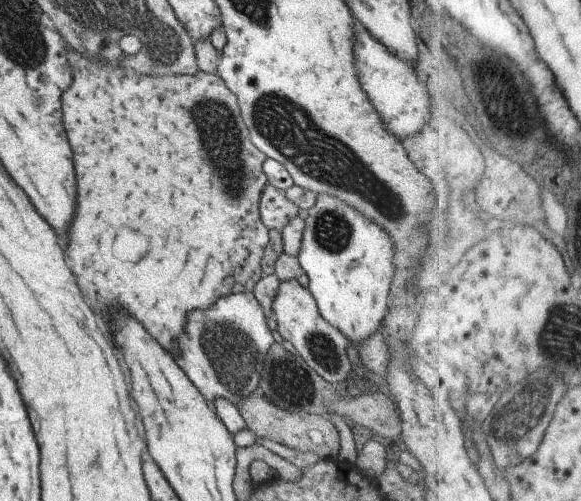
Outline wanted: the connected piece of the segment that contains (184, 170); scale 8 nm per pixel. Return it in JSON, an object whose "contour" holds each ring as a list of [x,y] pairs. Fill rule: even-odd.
{"contour":[[[67,45],[66,58],[68,64],[70,65],[70,70],[72,71],[73,81],[71,85],[67,88],[67,91],[63,93],[63,123],[65,123],[65,131],[67,131],[67,137],[71,141],[71,147],[73,147],[73,163],[75,163],[75,173],[77,173],[77,193],[79,193],[79,211],[75,213],[75,221],[73,221],[73,227],[71,227],[71,235],[69,235],[69,245],[65,249],[69,261],[71,261],[71,271],[79,277],[79,287],[89,303],[89,307],[99,313],[103,317],[103,321],[107,323],[109,321],[109,311],[113,309],[115,303],[121,303],[123,309],[127,309],[131,315],[135,315],[139,321],[143,321],[143,325],[147,327],[147,331],[151,333],[153,339],[159,339],[159,343],[175,358],[176,357],[176,344],[174,341],[179,337],[179,334],[184,330],[184,325],[186,322],[187,311],[191,310],[202,310],[212,306],[213,303],[217,302],[218,299],[224,298],[225,296],[231,295],[237,292],[253,292],[257,282],[264,276],[264,271],[261,265],[262,255],[264,254],[264,249],[270,240],[270,229],[265,227],[263,220],[260,218],[259,202],[262,194],[262,188],[268,183],[267,176],[262,170],[263,162],[268,158],[262,151],[259,151],[258,147],[251,141],[249,130],[241,117],[240,107],[238,104],[238,99],[236,95],[225,85],[225,82],[217,74],[208,74],[204,71],[197,70],[193,75],[172,75],[172,76],[160,76],[155,74],[152,76],[147,76],[145,74],[139,74],[131,68],[122,68],[119,66],[114,66],[105,60],[100,60],[95,58],[92,60],[87,56],[84,56],[81,52],[73,49],[71,46]]]}

